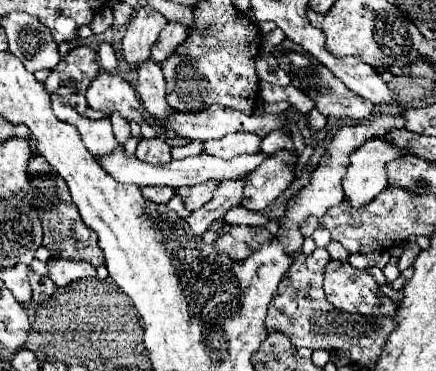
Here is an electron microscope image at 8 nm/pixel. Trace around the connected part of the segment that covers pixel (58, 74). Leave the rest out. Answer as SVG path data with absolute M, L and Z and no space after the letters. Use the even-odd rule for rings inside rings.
M80 46L70 50L56 68L50 70L50 76L46 78L44 86L50 94L58 94L62 102L72 106L78 114L84 114L86 106L86 86L92 82L94 74L100 72L100 66L96 64L96 50L88 46Z

